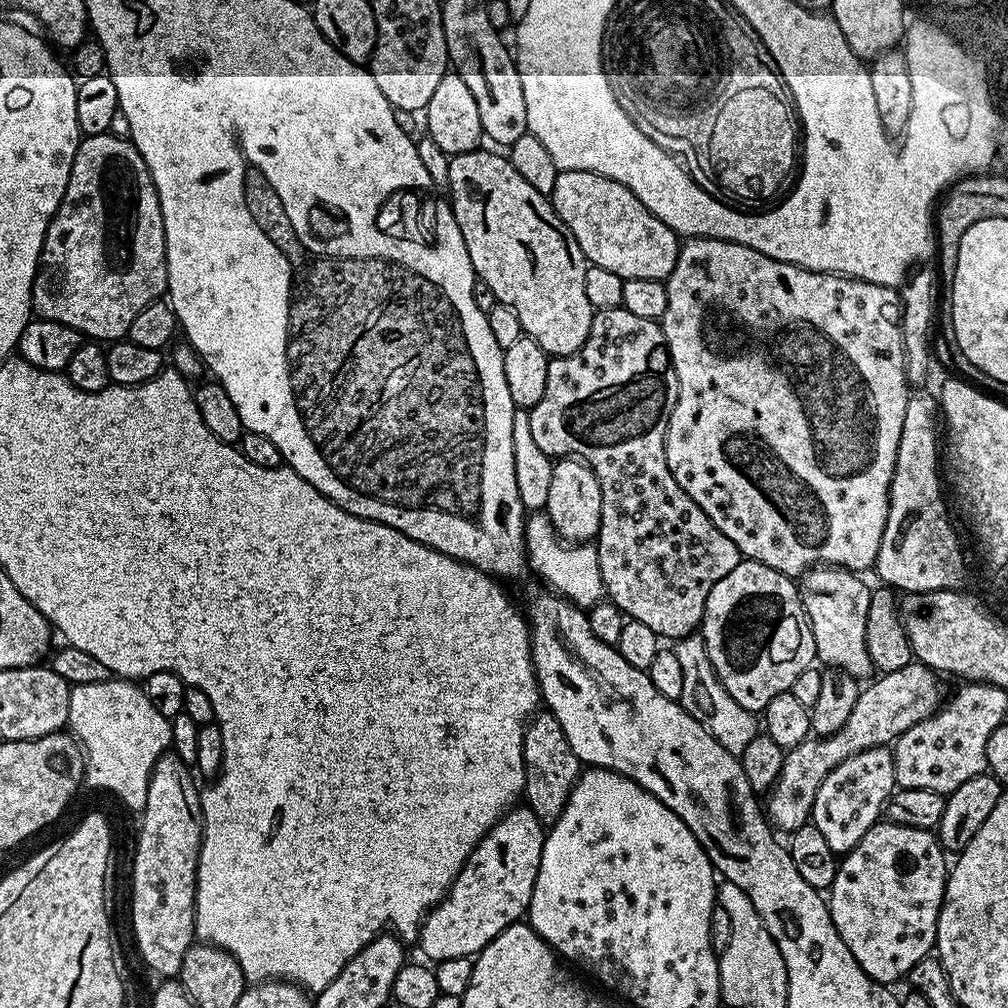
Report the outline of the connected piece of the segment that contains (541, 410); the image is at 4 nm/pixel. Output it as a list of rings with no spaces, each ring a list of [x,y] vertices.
[[[611,308],[602,310],[593,315],[590,322],[590,334],[586,342],[578,351],[569,356],[553,356],[549,359],[546,370],[546,390],[542,398],[530,409],[528,416],[530,422],[531,437],[534,443],[542,450],[542,453],[551,458],[575,458],[584,461],[594,470],[594,478],[598,478],[598,486],[602,490],[602,518],[600,519],[600,535],[598,537],[598,566],[600,577],[604,583],[607,599],[615,604],[629,620],[637,620],[650,630],[654,630],[657,636],[667,638],[672,642],[682,639],[683,636],[691,636],[701,627],[704,618],[706,598],[718,582],[718,578],[726,578],[734,566],[738,566],[742,559],[738,546],[710,522],[710,518],[699,508],[689,496],[678,486],[674,474],[670,474],[670,466],[666,462],[666,426],[670,414],[674,410],[674,402],[678,400],[678,378],[674,374],[672,360],[668,356],[668,348],[664,345],[664,331],[660,329],[657,321],[650,318],[638,318],[638,314],[630,314],[625,308]]]

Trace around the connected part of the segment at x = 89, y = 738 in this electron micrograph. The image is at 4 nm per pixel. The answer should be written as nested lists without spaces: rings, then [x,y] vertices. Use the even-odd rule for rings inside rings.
[[[109,678],[102,682],[73,684],[71,689],[66,728],[76,737],[76,742],[84,754],[84,778],[87,787],[105,788],[106,791],[113,792],[126,807],[143,809],[152,768],[157,758],[169,751],[172,743],[169,717],[158,714],[158,710],[150,706],[150,698],[146,698],[143,687],[131,680]]]

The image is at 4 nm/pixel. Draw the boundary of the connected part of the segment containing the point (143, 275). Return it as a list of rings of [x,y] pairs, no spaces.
[[[111,134],[100,136],[84,136],[81,139],[78,150],[74,154],[74,166],[70,170],[70,182],[66,182],[66,194],[62,194],[62,202],[54,218],[49,222],[46,230],[44,245],[40,251],[40,261],[34,274],[32,283],[32,310],[41,320],[53,320],[62,322],[62,326],[70,326],[78,330],[81,337],[91,338],[96,342],[115,342],[127,337],[130,330],[130,322],[150,302],[161,299],[168,290],[168,263],[166,262],[166,242],[164,241],[164,223],[162,222],[162,206],[160,195],[156,193],[156,187],[152,181],[150,170],[138,154],[138,150],[132,145],[131,139],[123,140]]]

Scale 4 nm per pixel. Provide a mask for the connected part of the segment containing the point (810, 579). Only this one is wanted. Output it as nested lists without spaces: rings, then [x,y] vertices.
[[[817,566],[799,577],[800,601],[808,615],[808,625],[814,634],[816,660],[830,668],[840,668],[846,674],[871,677],[874,669],[866,650],[866,618],[870,614],[873,589],[863,584],[861,577],[848,568]]]

